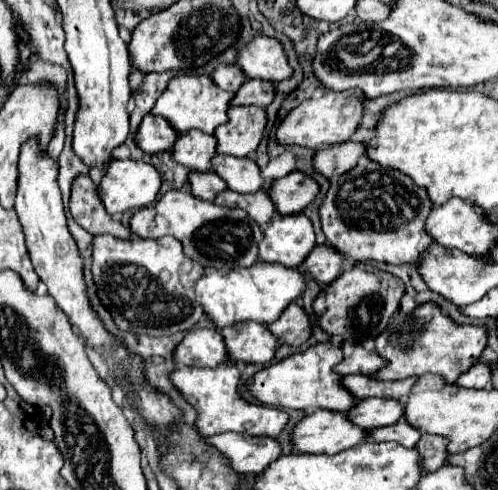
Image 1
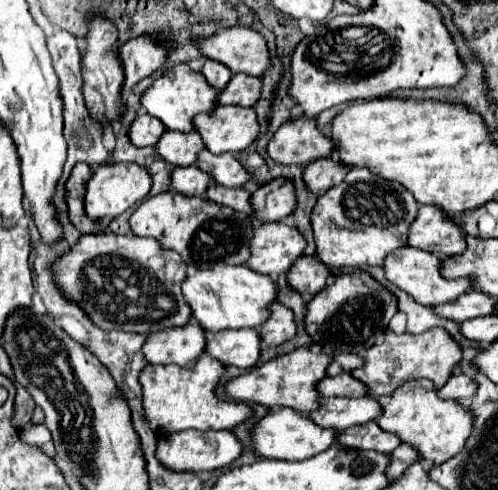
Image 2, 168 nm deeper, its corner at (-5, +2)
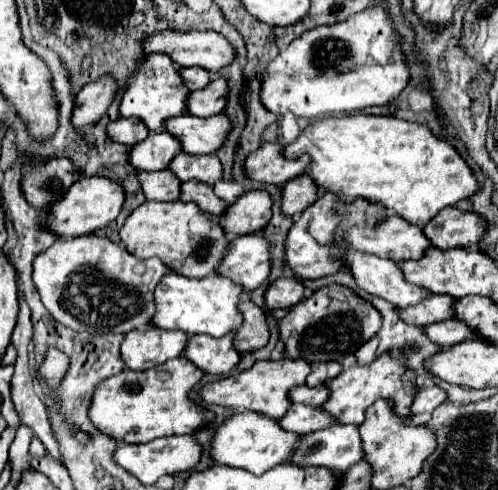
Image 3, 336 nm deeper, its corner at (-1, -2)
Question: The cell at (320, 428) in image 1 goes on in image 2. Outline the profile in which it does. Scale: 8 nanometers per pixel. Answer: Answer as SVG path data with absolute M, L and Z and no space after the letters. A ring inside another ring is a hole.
M281 408L277 412L271 412L261 422L255 424L253 430L253 442L257 454L265 458L279 458L279 460L305 460L313 458L319 452L325 452L329 446L337 442L337 430L321 430L307 414L301 414L299 410Z

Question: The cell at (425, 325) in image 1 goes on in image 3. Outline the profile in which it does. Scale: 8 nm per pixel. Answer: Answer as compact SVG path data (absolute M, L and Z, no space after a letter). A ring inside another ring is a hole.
M383 354L381 358L373 360L367 366L359 366L353 364L351 368L341 370L339 376L335 376L333 380L325 380L325 384L329 386L329 398L325 402L325 406L321 406L321 410L325 410L327 414L333 414L333 418L337 420L337 424L355 424L359 426L365 418L365 410L367 406L371 406L377 400L389 400L393 404L393 410L397 416L407 416L413 396L417 392L415 386L411 384L403 384L401 382L401 374L407 368L403 364L399 364L395 358L391 358L389 354Z

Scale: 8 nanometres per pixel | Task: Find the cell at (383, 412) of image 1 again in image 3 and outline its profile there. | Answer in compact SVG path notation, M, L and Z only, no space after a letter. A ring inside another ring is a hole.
M293 404L285 418L277 420L279 426L285 426L287 432L295 432L295 434L309 434L313 430L321 430L329 424L333 424L333 416L319 410L319 408L313 408L313 406L307 406L307 404Z

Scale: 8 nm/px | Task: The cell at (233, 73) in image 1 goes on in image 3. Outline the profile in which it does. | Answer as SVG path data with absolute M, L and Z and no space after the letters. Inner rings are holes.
M183 68L181 72L181 80L185 82L185 86L189 90L199 90L199 88L205 88L211 80L209 72L207 70L201 70L201 68Z

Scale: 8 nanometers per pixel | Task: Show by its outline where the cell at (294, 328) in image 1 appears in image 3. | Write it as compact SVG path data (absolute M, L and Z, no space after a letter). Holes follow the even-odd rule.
M247 296L241 298L239 310L243 314L243 324L235 330L233 346L237 352L253 352L267 344L269 328L265 324L265 310L255 306Z

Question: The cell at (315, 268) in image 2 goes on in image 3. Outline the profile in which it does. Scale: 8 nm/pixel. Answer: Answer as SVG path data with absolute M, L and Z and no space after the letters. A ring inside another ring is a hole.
M283 276L269 284L269 288L265 292L265 306L271 312L275 312L279 308L291 308L297 302L301 302L303 292L305 292L305 288L299 280Z

